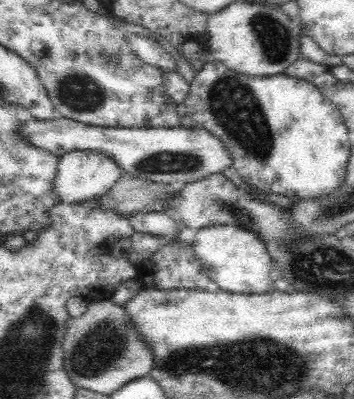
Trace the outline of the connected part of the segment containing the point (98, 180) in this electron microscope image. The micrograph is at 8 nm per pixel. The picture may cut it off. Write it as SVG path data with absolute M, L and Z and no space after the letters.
M74 150L58 158L53 191L57 203L74 205L102 197L118 181L118 165L107 156L93 151Z

